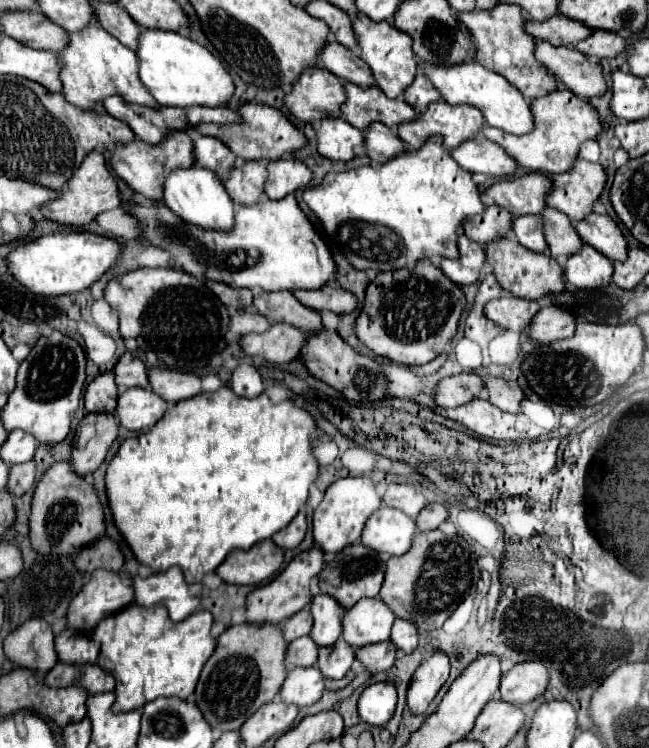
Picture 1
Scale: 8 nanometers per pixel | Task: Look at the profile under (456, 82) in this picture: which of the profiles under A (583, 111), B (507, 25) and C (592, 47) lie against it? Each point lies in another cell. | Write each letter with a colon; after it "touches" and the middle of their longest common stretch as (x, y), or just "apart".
A: touches (515, 133)
B: touches (504, 77)
C: apart

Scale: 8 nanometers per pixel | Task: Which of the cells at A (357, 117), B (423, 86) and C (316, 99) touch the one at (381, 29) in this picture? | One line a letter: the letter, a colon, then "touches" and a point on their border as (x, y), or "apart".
A: touches (386, 95)
B: touches (411, 82)
C: apart

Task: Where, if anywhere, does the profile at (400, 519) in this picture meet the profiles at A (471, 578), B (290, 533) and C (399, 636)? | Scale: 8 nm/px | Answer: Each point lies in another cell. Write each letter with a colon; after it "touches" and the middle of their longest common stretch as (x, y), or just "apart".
A: touches (405, 551)
B: apart
C: apart

